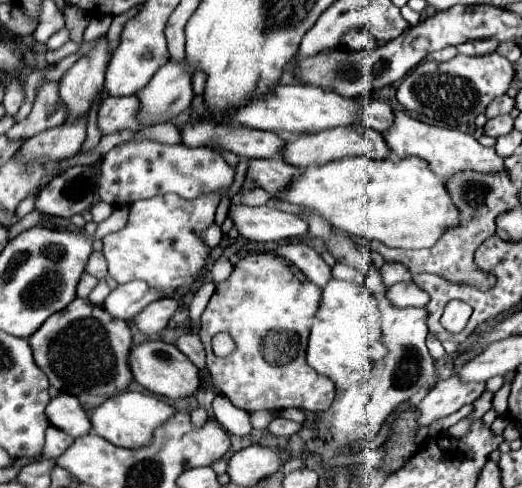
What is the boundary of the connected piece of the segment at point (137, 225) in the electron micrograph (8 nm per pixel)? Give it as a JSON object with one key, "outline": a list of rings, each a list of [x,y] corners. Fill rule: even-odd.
{"outline":[[[209,193],[191,201],[177,195],[157,195],[133,203],[127,225],[103,237],[103,255],[109,263],[109,275],[117,283],[143,279],[169,297],[185,293],[209,255],[209,247],[199,241],[199,235],[213,223],[219,201],[219,193]]]}

